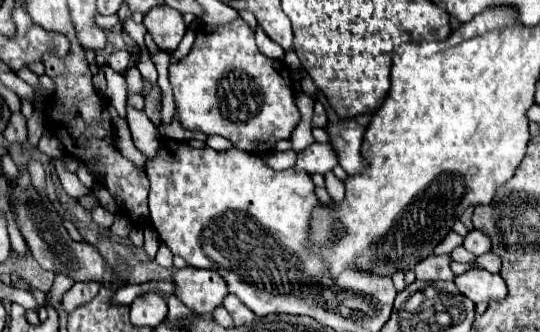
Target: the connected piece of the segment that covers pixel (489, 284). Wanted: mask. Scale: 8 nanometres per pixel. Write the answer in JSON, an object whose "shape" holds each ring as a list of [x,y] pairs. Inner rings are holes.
{"shape":[[[470,268],[462,276],[456,276],[454,284],[474,304],[478,304],[478,302],[490,304],[490,302],[496,302],[496,300],[504,300],[508,296],[506,282],[502,280],[502,276],[490,274],[482,268]]]}

